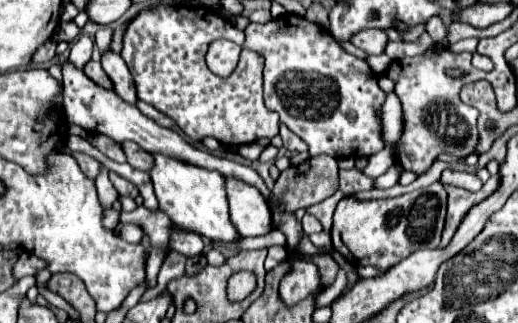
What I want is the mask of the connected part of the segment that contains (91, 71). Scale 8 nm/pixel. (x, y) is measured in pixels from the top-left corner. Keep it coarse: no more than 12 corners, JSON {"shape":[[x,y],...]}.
{"shape":[[88,62],[84,74],[98,82],[110,88],[112,80],[102,70],[100,62]]}

